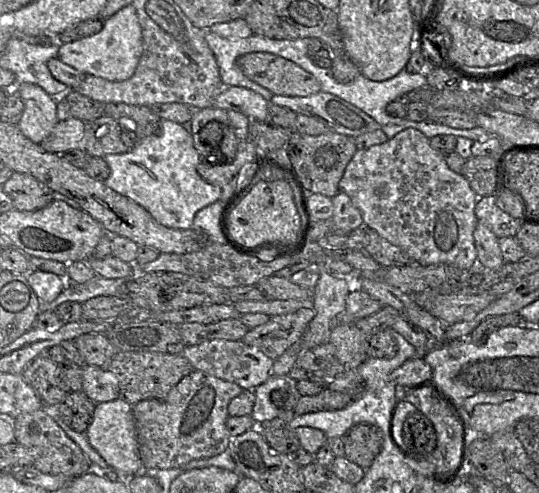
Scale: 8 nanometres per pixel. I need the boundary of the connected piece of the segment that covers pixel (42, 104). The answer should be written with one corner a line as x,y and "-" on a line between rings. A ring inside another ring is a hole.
16,84
24,110
18,127
23,135
39,145
57,123
57,102
45,90
35,84

